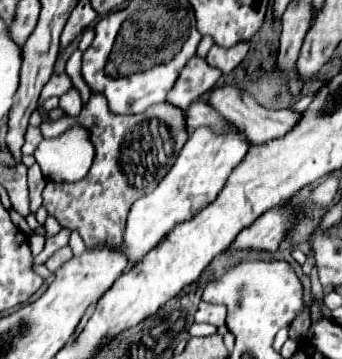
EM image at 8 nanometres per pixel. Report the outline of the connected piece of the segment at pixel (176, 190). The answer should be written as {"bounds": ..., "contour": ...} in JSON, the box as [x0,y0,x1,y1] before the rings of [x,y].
{"bounds":[122,127,248,267],"contour":[[[210,127],[194,129],[188,143],[180,151],[174,167],[168,171],[168,175],[158,183],[158,187],[150,195],[140,197],[130,207],[124,241],[122,241],[122,253],[128,257],[130,267],[140,263],[144,255],[170,233],[170,229],[192,219],[206,205],[210,205],[226,185],[226,179],[230,177],[232,169],[244,159],[246,151],[248,151],[248,143],[242,131],[214,133]]]}

